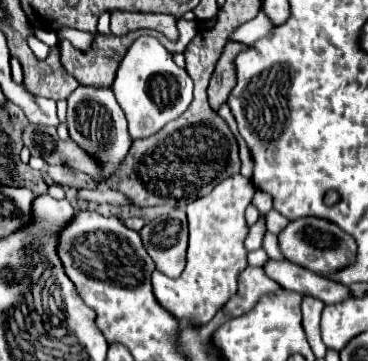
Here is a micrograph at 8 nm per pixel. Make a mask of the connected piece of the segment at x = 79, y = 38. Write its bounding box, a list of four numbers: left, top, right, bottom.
[57,28,93,50]

